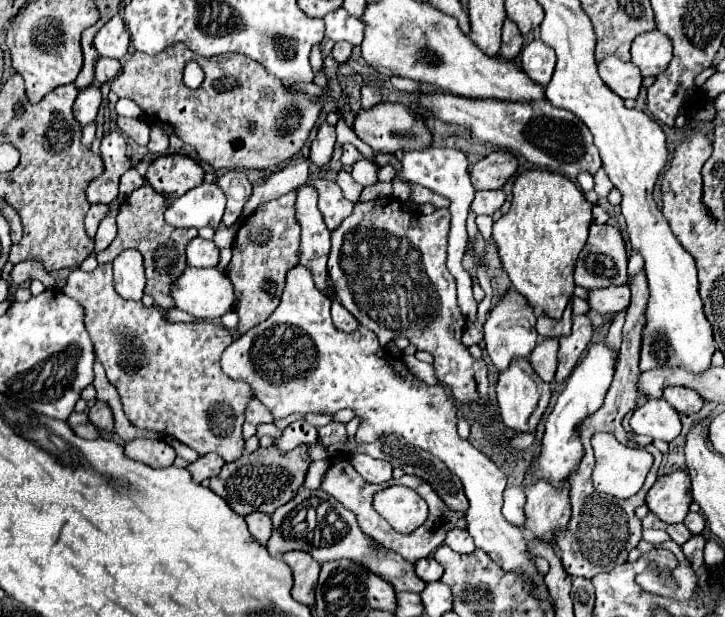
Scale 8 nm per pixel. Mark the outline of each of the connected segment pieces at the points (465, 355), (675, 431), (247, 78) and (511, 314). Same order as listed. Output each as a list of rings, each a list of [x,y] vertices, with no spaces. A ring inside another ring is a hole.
[[[380,198],[370,202],[358,202],[354,206],[354,214],[350,214],[334,232],[332,232],[332,248],[328,260],[330,278],[336,284],[336,296],[342,306],[366,328],[370,328],[382,346],[398,338],[406,336],[418,350],[426,350],[434,356],[434,370],[438,380],[452,392],[456,402],[474,402],[482,408],[484,416],[480,416],[488,424],[486,410],[490,408],[488,396],[488,368],[480,358],[472,358],[468,348],[462,346],[460,338],[466,326],[462,314],[456,304],[456,284],[454,276],[450,276],[446,268],[446,248],[448,248],[448,232],[450,232],[450,210],[440,208],[430,216],[420,212],[408,212],[398,202],[398,198]]]
[[[650,398],[644,406],[636,408],[630,426],[636,434],[664,442],[674,440],[682,432],[680,414],[664,398]]]
[[[176,44],[172,48],[168,48],[166,52],[158,54],[158,56],[148,56],[148,54],[140,54],[134,52],[128,62],[124,64],[122,72],[112,80],[112,92],[116,92],[120,98],[130,98],[134,100],[142,112],[148,116],[150,122],[164,122],[176,128],[176,136],[188,144],[194,146],[200,160],[210,164],[214,170],[266,170],[270,166],[276,166],[288,158],[292,158],[294,154],[298,154],[312,128],[318,122],[318,116],[322,112],[322,100],[318,100],[312,94],[304,94],[304,92],[296,92],[290,90],[282,84],[282,80],[278,80],[276,76],[270,76],[266,72],[266,68],[260,64],[256,64],[254,60],[242,56],[242,54],[232,54],[232,58],[202,58],[198,54],[194,54],[192,50],[188,50],[184,44]],[[188,60],[196,60],[204,72],[206,72],[206,80],[198,90],[190,90],[188,86],[184,86],[182,82],[182,72],[184,72],[184,62]],[[284,108],[286,112],[290,112],[290,120],[294,130],[292,132],[282,132],[280,134],[280,118],[284,122]],[[250,122],[255,124],[254,128],[250,128]]]
[[[510,290],[506,294],[506,300],[500,300],[490,310],[490,316],[484,324],[484,344],[486,344],[488,358],[492,360],[492,364],[500,372],[506,370],[512,360],[528,358],[532,354],[532,350],[536,348],[536,342],[538,342],[538,334],[536,334],[534,324],[536,324],[534,310],[526,304],[526,300],[522,300],[522,296],[518,296],[516,290]]]

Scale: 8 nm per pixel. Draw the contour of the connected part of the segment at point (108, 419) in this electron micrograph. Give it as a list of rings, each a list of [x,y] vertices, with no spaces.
[[[96,400],[96,404],[90,408],[90,422],[100,430],[100,432],[112,432],[114,430],[114,416],[112,410],[106,402]]]

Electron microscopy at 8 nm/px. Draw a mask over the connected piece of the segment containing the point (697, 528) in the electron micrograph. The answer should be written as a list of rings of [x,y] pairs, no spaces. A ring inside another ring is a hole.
[[[690,512],[690,514],[684,518],[684,526],[686,526],[692,534],[700,534],[700,532],[704,530],[704,526],[706,526],[706,520],[704,520],[702,514]]]

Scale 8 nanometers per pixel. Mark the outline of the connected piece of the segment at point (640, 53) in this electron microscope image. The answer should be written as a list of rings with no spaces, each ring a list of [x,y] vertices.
[[[652,30],[634,38],[630,54],[642,76],[658,76],[662,70],[666,70],[666,64],[670,62],[672,44],[666,34]]]

